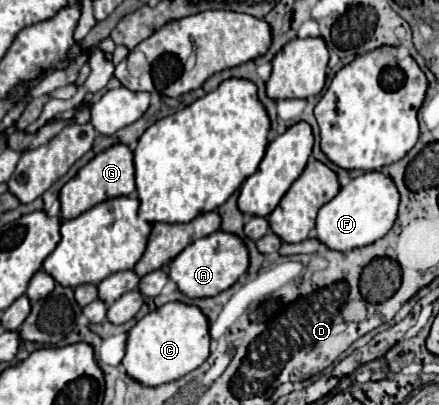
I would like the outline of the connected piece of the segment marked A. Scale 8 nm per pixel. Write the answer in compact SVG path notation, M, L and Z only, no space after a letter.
M214 232L186 246L168 268L168 278L188 298L208 298L230 288L248 270L248 250L242 240L228 232Z

